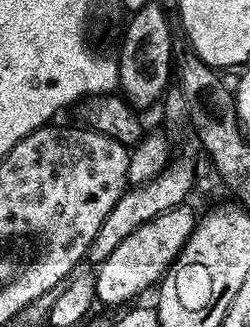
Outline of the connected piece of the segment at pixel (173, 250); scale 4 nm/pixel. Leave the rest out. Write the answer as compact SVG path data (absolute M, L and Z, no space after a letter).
M187 204L176 205L170 211L142 223L138 231L130 231L114 251L95 270L96 300L104 305L124 305L135 299L139 293L155 286L176 261L176 256L184 250L184 244L196 229L197 214L188 210Z

